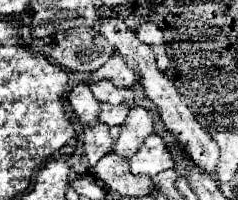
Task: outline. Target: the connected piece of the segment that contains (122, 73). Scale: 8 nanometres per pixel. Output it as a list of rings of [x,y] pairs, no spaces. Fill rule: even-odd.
[[[110,57],[100,69],[96,69],[94,73],[90,73],[90,83],[108,79],[112,81],[114,87],[132,87],[134,83],[138,83],[138,73],[128,69],[126,61],[122,57]]]

